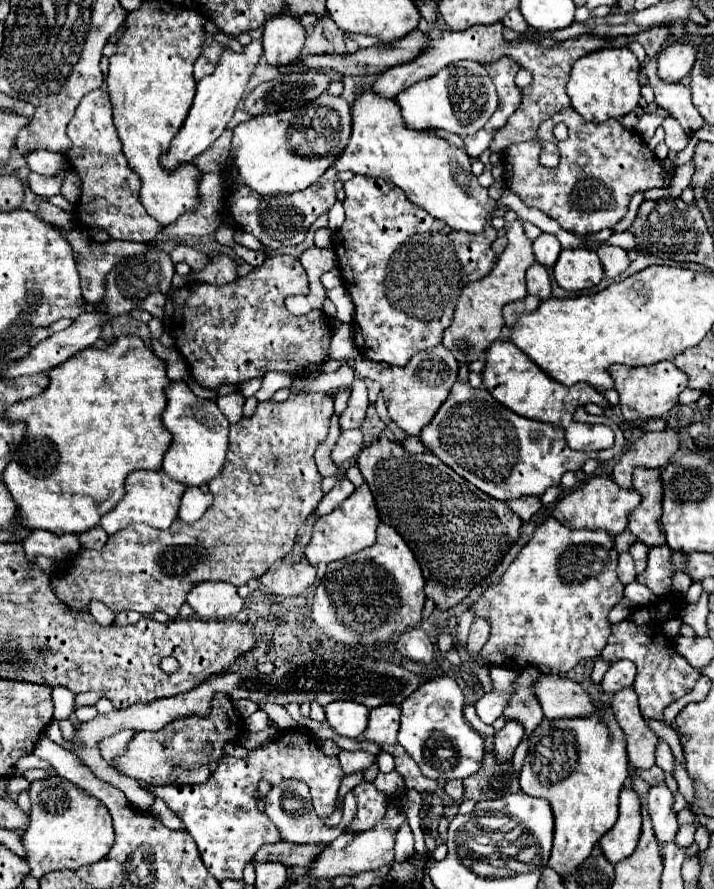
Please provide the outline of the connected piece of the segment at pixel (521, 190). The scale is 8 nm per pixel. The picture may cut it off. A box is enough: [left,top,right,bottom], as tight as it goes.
[505,108,663,234]

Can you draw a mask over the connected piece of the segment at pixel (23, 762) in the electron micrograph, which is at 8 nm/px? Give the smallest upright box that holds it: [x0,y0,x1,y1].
[13,754,55,776]

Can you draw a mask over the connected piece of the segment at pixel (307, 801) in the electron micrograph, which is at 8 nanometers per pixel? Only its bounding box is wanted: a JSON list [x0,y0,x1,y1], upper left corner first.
[265,780,357,846]

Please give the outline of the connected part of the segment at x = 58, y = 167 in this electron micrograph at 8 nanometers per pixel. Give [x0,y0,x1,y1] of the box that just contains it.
[25,150,67,176]

